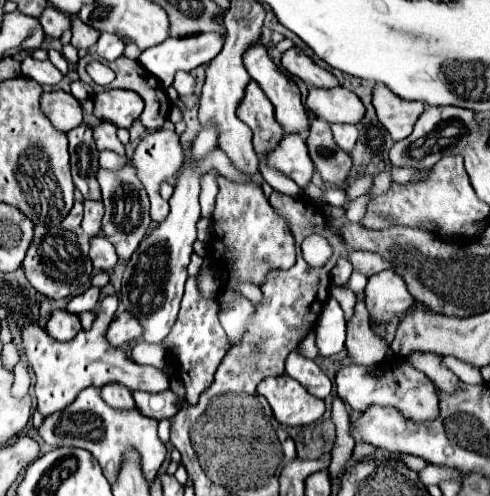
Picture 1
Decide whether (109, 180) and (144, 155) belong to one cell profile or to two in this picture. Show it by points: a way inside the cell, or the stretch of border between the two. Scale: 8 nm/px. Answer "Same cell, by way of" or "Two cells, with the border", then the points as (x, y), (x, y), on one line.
Two cells, with the border (131, 160), (132, 164), (136, 166), (137, 175), (140, 177), (141, 183), (144, 185), (147, 195), (149, 196), (150, 216), (152, 221)

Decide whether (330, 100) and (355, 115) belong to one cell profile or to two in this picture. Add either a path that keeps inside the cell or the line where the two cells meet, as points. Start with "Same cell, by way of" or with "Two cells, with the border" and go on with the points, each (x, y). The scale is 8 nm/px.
Same cell, by way of (342, 104)

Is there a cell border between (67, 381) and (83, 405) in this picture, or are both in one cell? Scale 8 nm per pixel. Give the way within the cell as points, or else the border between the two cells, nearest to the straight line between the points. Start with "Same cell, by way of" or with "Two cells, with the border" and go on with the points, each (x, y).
Two cells, with the border (44, 416), (66, 409), (75, 401), (77, 395), (83, 389), (90, 386), (97, 386), (99, 388)

